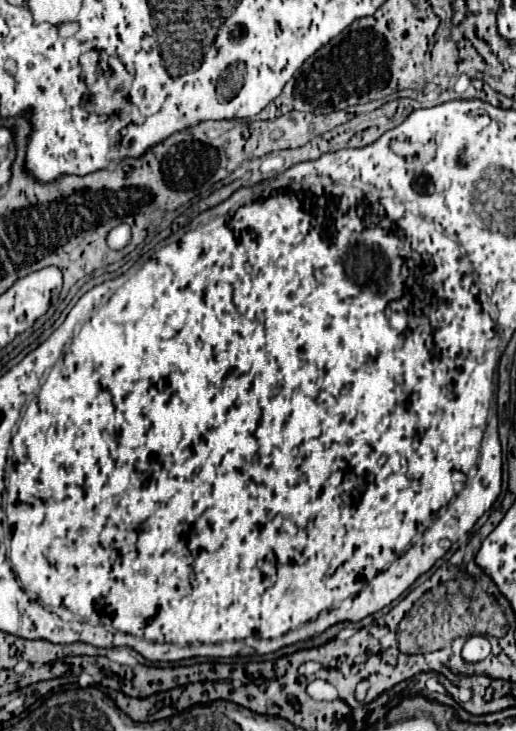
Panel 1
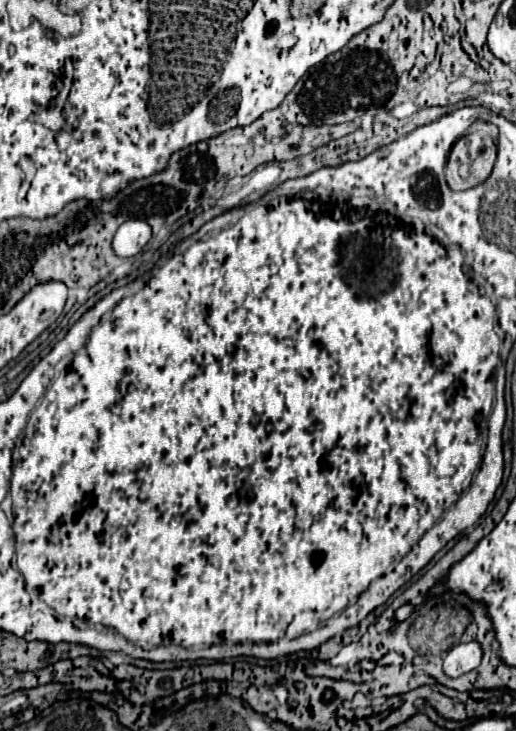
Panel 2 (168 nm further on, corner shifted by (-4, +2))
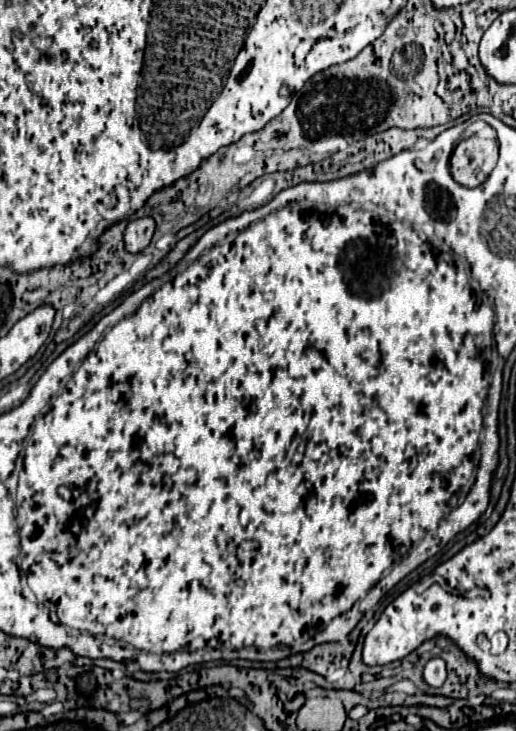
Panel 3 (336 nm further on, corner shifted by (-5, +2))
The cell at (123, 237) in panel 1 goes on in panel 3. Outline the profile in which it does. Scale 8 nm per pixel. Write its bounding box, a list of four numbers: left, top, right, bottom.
[123,217,155,253]

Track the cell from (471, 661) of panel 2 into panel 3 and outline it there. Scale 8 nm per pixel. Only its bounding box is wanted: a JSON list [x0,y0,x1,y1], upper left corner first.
[423,657,447,687]

